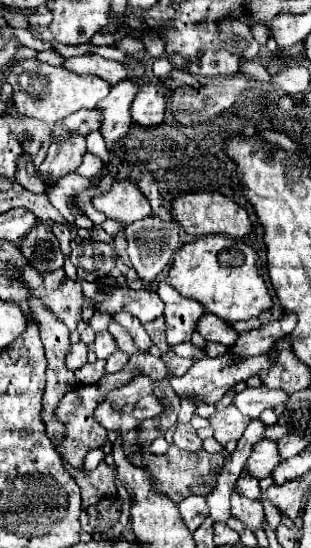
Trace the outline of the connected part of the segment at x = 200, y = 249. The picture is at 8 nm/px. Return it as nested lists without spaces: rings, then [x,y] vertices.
[[[202,236],[184,244],[170,266],[172,286],[186,298],[198,300],[206,312],[220,316],[222,320],[250,320],[274,306],[266,280],[258,266],[260,258],[252,246],[232,236]]]

